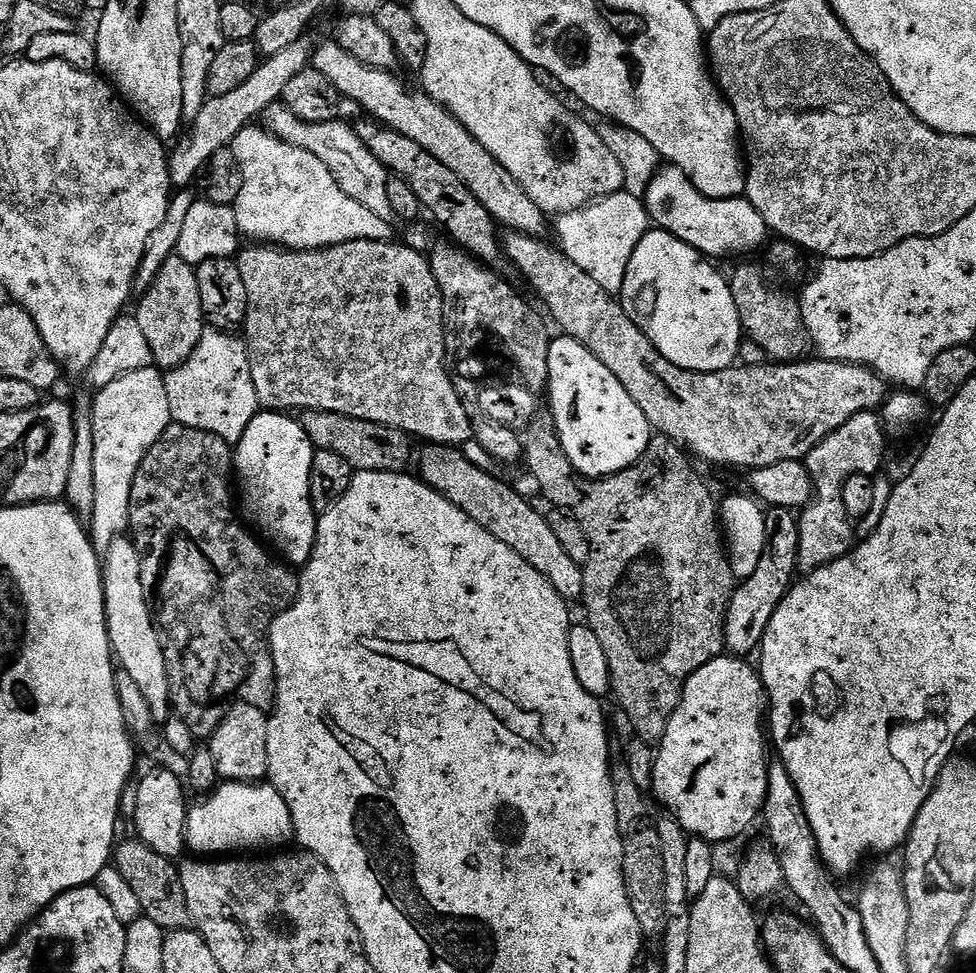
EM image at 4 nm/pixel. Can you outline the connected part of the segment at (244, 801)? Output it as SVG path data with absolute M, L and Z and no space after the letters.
M224 782L191 805L188 810L187 847L204 858L225 854L248 854L251 848L276 850L293 839L292 815L278 790L270 782L234 784Z

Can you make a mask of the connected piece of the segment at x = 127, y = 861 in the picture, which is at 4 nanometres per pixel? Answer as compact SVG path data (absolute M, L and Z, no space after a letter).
M138 838L131 839L124 842L122 840L115 847L114 866L137 895L143 917L152 920L166 932L189 929L192 915L186 905L185 891L182 890L177 865L164 855L155 853Z

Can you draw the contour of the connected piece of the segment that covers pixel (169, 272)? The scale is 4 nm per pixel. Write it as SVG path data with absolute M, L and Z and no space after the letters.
M173 254L162 262L158 276L139 297L140 305L134 315L143 331L147 345L155 360L155 367L161 370L182 366L194 354L194 346L206 331L206 321L202 314L202 293L198 290L198 278L193 264Z

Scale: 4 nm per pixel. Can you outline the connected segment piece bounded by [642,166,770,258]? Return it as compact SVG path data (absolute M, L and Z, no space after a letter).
M661 167L642 199L648 207L648 219L657 229L674 234L674 238L694 246L709 258L736 256L747 248L763 249L764 239L770 236L770 229L762 214L754 210L747 198L706 198L706 194L702 194L692 185L681 168Z

